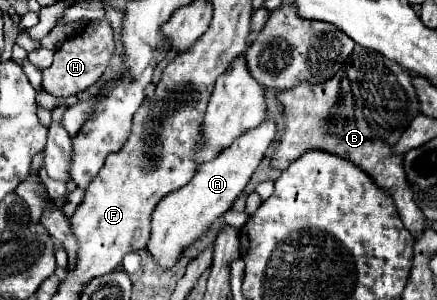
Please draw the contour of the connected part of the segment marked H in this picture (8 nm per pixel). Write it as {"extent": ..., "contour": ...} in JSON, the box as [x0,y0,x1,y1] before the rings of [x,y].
{"extent":[43,19,115,97],"contour":[[[109,19],[89,21],[81,33],[69,37],[55,51],[53,65],[43,71],[45,91],[55,97],[71,97],[71,95],[85,91],[103,75],[113,53],[115,53],[115,37],[113,37],[113,29],[111,29]]]}

